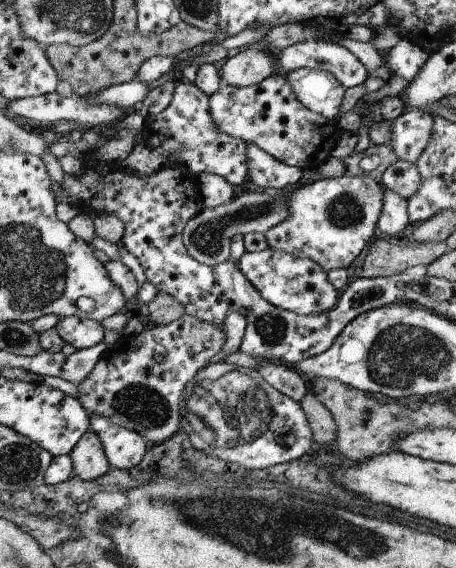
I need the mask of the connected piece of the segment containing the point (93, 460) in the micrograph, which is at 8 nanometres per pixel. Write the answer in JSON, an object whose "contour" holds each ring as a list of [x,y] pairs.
{"contour":[[[87,431],[68,454],[72,462],[72,474],[84,481],[92,481],[111,469],[103,445],[97,433]]]}

